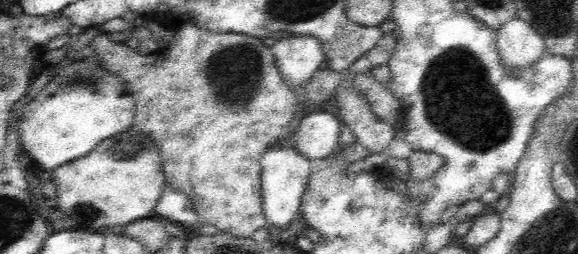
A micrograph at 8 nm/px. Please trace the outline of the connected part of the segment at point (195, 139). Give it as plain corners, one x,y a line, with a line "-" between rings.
185,24
174,30
173,38
164,45
160,50
148,55
141,55
135,48
127,46
123,41
114,42
109,38
109,33
99,31
90,41
93,47
93,53
105,69
119,76
123,83
129,87
129,91
135,95
135,111
133,125
137,130
143,131
149,135
149,139
155,143
159,150
159,157
162,161
163,172
165,173
167,186
179,190
188,197
198,216
201,226
214,225
219,231
230,233
234,237
252,237
258,229
268,227
262,213
262,186
261,186
261,156
271,147
274,146
277,139
289,138
291,135
289,127
293,116
297,111
298,98
295,97
295,91
283,80
272,51
269,51
267,45
263,45
259,39
240,33
213,33
205,31
195,24

